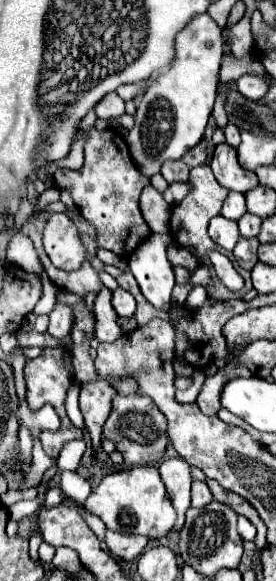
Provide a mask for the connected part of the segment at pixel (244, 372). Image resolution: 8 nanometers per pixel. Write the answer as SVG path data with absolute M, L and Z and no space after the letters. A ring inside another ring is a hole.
M228 362L224 368L220 368L214 376L206 376L204 380L204 386L198 394L198 400L196 404L200 406L200 410L208 416L216 414L222 404L220 404L220 392L222 392L222 386L232 380L232 378L238 378L238 376L252 376L252 372L246 368L246 366L240 366L236 362Z

